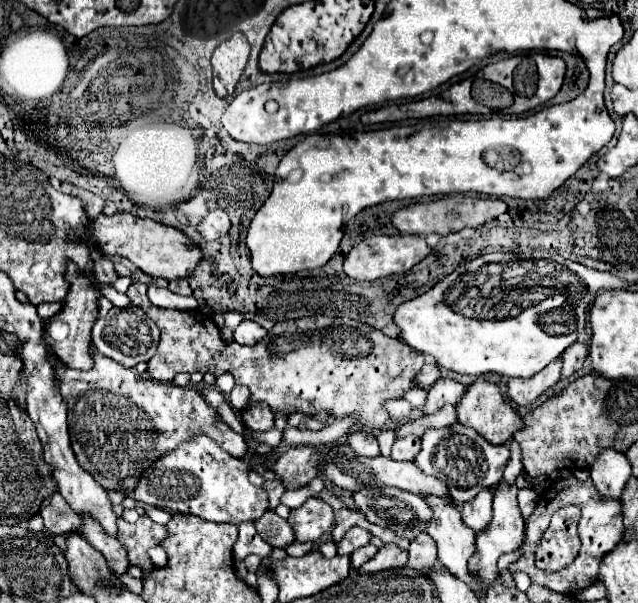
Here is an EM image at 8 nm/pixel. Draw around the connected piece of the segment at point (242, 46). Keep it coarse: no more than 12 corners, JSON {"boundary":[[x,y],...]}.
{"boundary":[[245,35],[213,51],[213,87],[229,97],[249,59]]}

